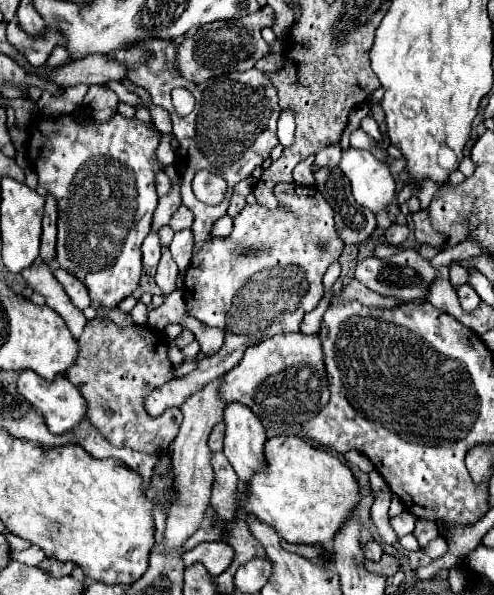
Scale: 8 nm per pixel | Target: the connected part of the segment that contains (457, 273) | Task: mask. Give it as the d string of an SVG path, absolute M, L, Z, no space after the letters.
M451 262L451 282L453 282L453 286L467 282L467 270L463 270L457 262Z

